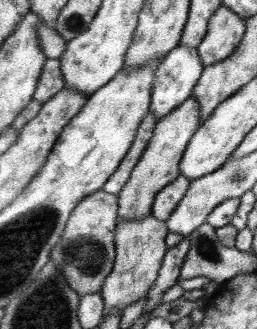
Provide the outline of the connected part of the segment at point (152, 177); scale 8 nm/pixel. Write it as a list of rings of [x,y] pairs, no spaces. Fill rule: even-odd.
[[[190,96],[161,120],[156,121],[152,137],[142,157],[133,167],[129,180],[118,194],[118,223],[131,218],[145,218],[152,214],[155,195],[180,175],[178,166],[181,157],[200,124],[199,105],[194,96]]]

